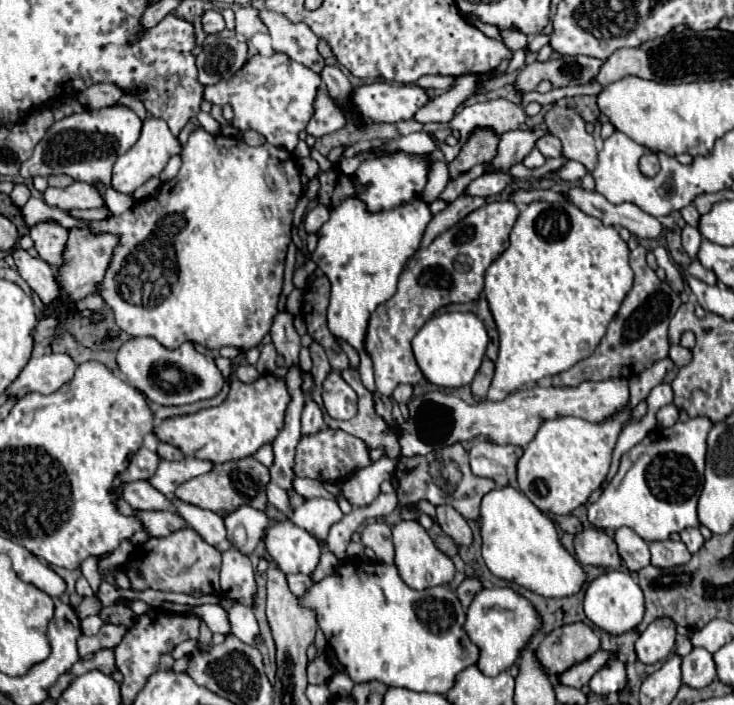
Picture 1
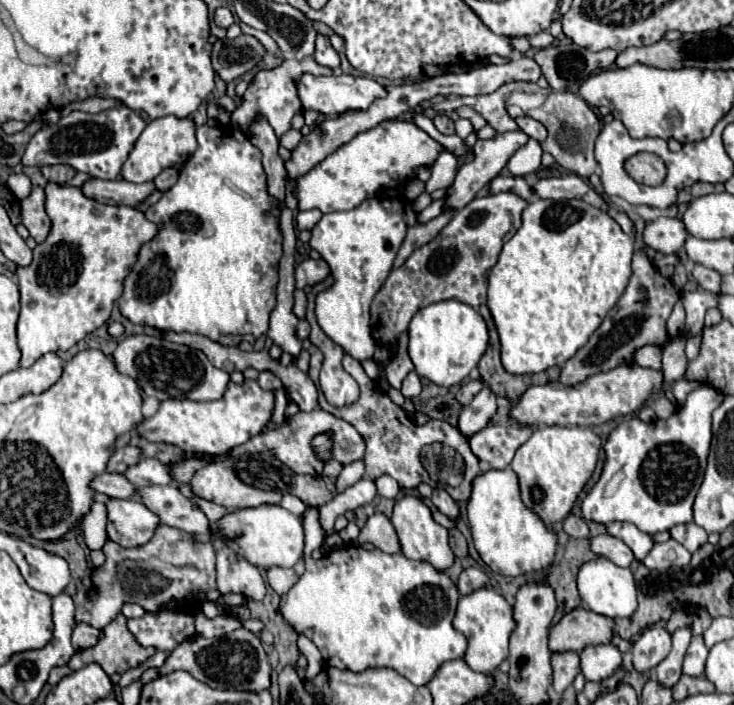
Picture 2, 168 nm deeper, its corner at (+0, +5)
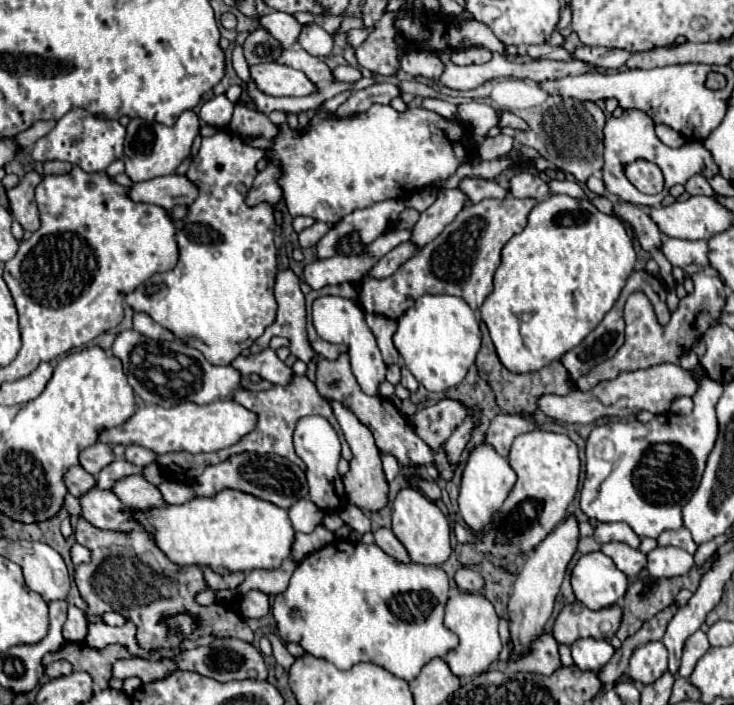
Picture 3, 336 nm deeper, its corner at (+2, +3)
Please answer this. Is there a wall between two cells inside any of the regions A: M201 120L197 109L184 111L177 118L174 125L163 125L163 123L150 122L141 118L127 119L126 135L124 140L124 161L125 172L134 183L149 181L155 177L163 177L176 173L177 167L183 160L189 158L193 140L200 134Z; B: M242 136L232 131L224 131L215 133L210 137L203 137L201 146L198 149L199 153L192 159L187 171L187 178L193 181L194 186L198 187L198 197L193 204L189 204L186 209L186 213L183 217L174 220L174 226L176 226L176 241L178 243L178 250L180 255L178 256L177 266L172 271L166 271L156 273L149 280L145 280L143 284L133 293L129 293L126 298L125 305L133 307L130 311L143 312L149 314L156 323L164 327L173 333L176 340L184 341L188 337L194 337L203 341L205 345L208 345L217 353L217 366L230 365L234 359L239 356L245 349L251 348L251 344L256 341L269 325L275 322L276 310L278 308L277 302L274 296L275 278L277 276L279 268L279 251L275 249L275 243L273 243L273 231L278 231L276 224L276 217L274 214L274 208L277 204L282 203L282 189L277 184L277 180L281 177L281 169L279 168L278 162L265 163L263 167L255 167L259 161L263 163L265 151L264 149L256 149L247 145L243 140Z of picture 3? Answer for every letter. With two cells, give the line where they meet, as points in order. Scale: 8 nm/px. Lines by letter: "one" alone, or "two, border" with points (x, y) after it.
A: one
B: two, border (259, 168), (244, 201), (249, 206), (268, 202), (274, 207)

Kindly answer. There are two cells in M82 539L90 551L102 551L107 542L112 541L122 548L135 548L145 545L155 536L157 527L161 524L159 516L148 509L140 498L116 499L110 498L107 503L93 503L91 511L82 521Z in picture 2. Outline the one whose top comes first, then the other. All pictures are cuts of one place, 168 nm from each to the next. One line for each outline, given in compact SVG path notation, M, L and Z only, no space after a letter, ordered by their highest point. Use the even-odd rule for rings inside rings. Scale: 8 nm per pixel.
M110 498L106 503L108 512L107 533L109 540L122 548L145 545L155 536L161 524L159 516L148 509L140 498Z
M93 503L91 511L82 521L82 539L90 551L102 551L109 542L107 533L108 512L106 503Z

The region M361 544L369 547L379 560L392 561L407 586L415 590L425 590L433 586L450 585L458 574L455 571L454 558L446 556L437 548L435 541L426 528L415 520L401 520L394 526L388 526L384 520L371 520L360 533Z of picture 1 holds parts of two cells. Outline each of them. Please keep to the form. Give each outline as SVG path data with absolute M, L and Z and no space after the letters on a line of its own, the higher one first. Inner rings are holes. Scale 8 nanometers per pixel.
M371 520L360 533L361 544L369 547L379 560L392 561L394 559L394 544L392 541L392 527L384 520Z
M401 520L392 526L392 541L394 544L395 567L407 586L415 590L425 590L433 586L450 585L458 574L455 571L454 558L446 556L437 548L435 541L426 528L415 520Z

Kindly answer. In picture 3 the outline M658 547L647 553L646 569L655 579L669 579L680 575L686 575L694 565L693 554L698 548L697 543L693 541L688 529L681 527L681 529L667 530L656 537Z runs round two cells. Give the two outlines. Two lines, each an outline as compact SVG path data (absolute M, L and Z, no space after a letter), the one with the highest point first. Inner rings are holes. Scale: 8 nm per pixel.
M685 527L663 531L659 534L659 537L656 537L656 540L659 547L680 547L688 551L689 554L694 554L698 548L697 543L693 541L693 536Z
M658 546L646 555L646 569L655 579L686 575L695 566L693 554L680 547Z

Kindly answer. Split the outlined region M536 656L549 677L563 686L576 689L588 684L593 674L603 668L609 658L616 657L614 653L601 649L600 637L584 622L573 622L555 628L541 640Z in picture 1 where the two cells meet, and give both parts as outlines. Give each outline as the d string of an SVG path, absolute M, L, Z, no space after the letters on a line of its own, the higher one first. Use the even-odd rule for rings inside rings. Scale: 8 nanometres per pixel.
M573 622L547 634L537 646L536 656L547 675L555 679L599 649L601 640L594 629L584 622Z
M599 649L595 654L589 656L587 660L583 660L583 662L579 662L571 666L568 670L558 674L558 676L555 677L555 681L563 686L580 689L589 683L593 674L600 670L600 668L603 668L604 663L606 663L609 658L613 657L616 657L614 653Z

